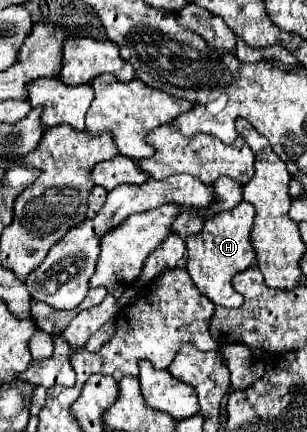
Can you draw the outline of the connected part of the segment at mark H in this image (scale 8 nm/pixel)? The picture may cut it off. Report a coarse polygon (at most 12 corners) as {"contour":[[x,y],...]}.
{"contour":[[240,202],[186,238],[186,268],[218,306],[238,308],[232,276],[256,264],[254,208]]}

